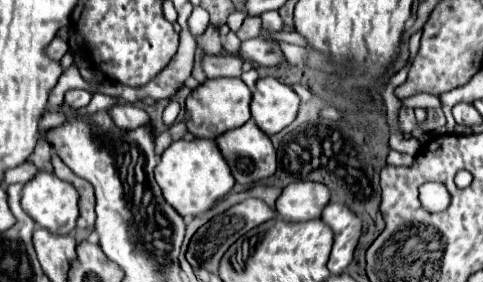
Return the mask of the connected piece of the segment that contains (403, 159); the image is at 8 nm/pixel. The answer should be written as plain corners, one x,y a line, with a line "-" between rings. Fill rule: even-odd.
390,150
390,154
388,154
388,164
392,164
392,166
408,166
408,164
412,164
412,156
408,156
408,154
400,154
400,152
396,152
396,150

